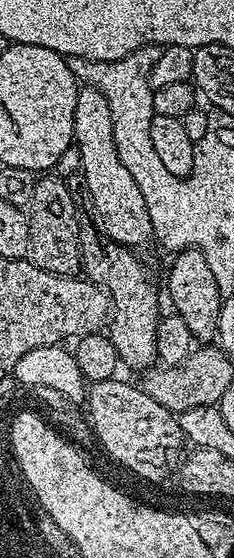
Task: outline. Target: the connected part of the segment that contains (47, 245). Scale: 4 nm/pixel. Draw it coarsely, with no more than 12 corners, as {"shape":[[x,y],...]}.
{"shape":[[60,177],[36,179],[30,261],[76,275],[80,220]]}

